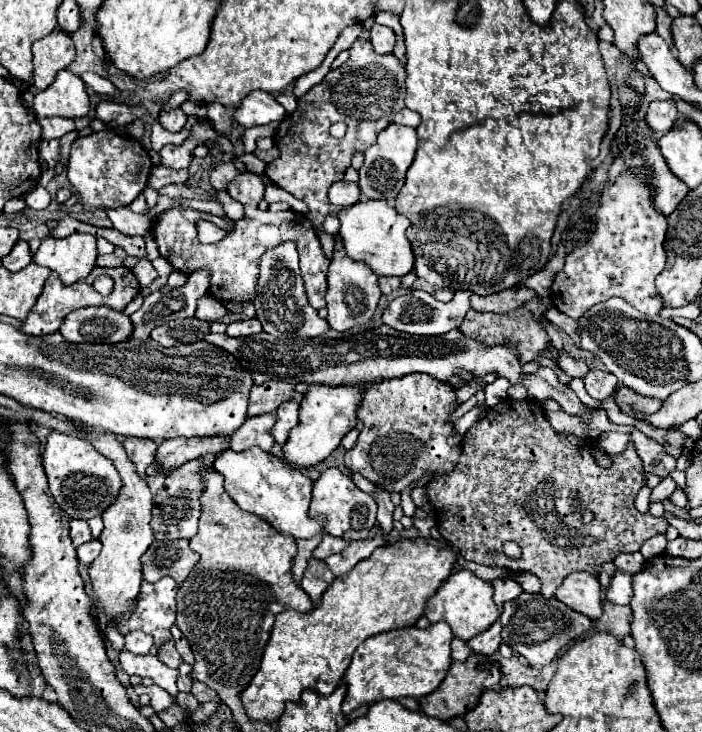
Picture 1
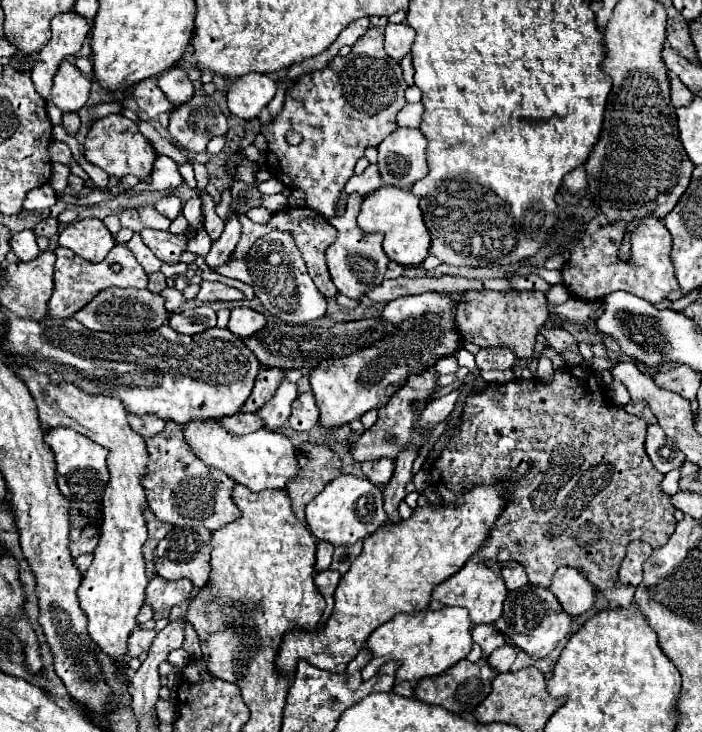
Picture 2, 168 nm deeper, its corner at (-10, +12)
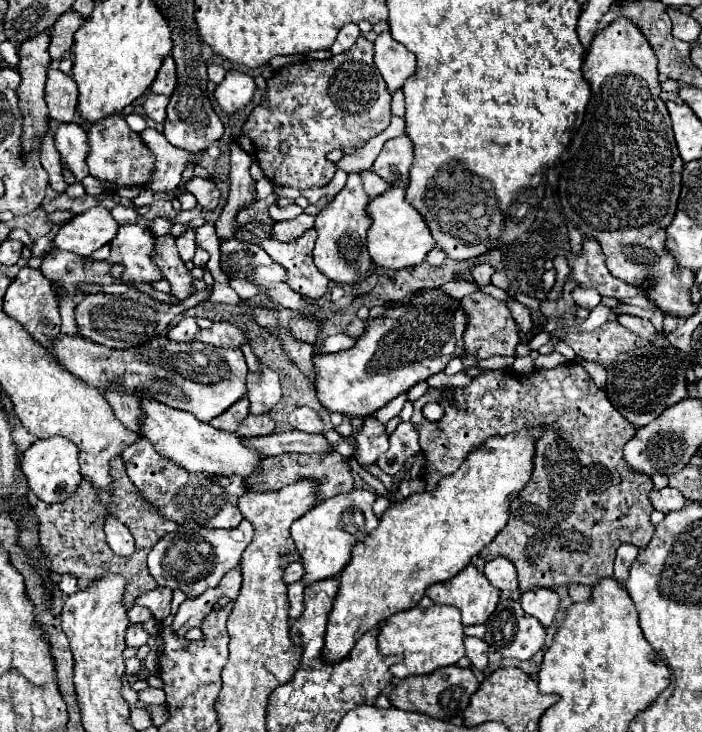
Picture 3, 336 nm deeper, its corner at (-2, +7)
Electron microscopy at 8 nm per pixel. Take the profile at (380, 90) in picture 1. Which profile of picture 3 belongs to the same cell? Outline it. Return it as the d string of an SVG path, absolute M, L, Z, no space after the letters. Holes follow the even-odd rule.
M360 37L348 51L340 55L332 55L326 61L298 61L292 65L286 65L266 81L266 97L260 105L252 109L248 119L242 125L242 131L246 137L254 141L258 163L264 171L264 175L278 185L288 187L324 187L332 181L336 173L336 165L326 159L326 155L334 149L346 149L346 147L362 147L368 139L376 137L390 125L390 101L392 95L386 89L384 79L380 77L380 71L376 69L374 61L374 45ZM280 143L288 143L290 151L288 155L280 153Z

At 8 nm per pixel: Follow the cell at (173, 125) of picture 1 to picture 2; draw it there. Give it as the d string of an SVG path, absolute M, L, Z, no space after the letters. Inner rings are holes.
M172 68L166 70L160 78L158 78L158 86L160 90L166 94L166 98L176 106L176 104L186 104L192 96L194 96L194 88L190 78L186 76L186 72L182 68Z

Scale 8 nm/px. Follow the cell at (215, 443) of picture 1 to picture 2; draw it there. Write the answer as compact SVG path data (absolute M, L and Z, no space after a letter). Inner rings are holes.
M238 412L236 416L226 416L224 420L218 420L218 424L226 428L230 434L238 434L238 436L256 432L264 426L264 422L256 414L246 414L246 412Z

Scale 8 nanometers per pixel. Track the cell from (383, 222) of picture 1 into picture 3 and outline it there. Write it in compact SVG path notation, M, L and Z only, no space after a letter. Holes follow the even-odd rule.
M392 187L384 195L372 199L368 205L368 213L372 215L372 225L368 229L368 253L376 265L386 269L404 269L418 265L436 245L426 221L404 199L404 193L404 187Z

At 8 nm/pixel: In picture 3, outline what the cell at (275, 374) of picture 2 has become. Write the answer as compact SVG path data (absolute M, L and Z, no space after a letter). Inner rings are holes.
M242 397L240 401L236 401L236 405L232 405L232 409L226 409L220 417L212 419L208 425L212 425L214 429L220 431L228 431L228 433L236 433L240 421L248 415L248 399Z

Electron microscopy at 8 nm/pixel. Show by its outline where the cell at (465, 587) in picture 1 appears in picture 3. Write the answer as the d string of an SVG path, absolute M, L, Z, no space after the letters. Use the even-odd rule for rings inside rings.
M472 563L448 581L434 583L426 595L440 605L454 605L462 613L464 625L486 623L496 609L500 591L488 583L482 571Z

